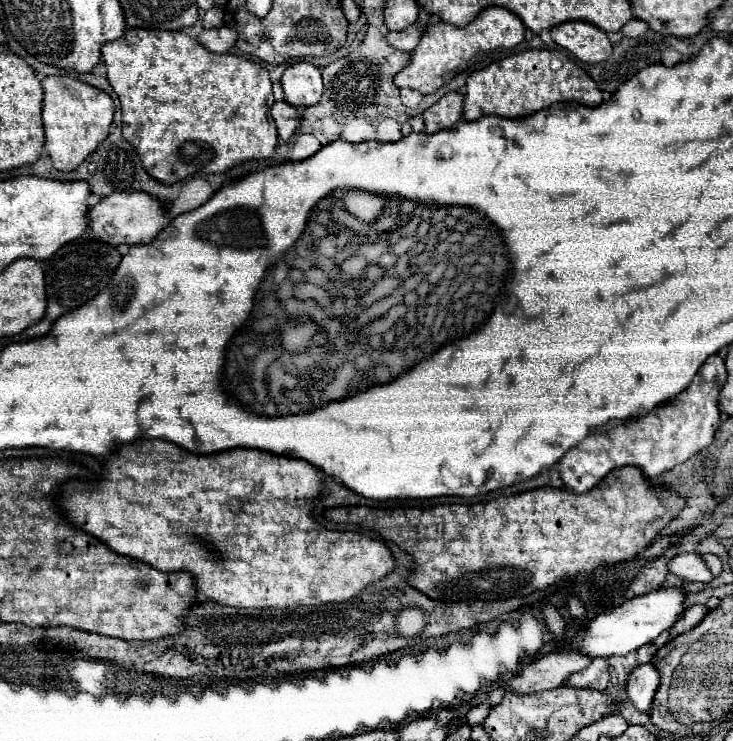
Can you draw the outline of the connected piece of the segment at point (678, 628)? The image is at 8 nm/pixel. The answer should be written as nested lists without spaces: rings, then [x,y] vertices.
[[[693,605],[685,611],[685,615],[675,623],[675,627],[671,629],[671,637],[677,637],[681,633],[685,633],[687,629],[693,629],[695,625],[699,625],[699,621],[705,617],[707,607],[705,605]]]

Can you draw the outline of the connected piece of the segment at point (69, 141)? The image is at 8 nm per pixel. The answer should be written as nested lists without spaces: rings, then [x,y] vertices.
[[[69,75],[43,77],[43,125],[45,125],[45,149],[57,171],[75,171],[101,141],[107,139],[113,123],[113,101],[107,93],[77,81]]]

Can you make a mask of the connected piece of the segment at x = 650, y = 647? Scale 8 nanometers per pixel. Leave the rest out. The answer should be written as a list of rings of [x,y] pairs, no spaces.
[[[647,643],[647,645],[639,647],[639,649],[637,649],[637,657],[639,657],[639,663],[649,663],[649,661],[653,661],[655,653],[657,653],[657,647],[655,647],[653,643]]]

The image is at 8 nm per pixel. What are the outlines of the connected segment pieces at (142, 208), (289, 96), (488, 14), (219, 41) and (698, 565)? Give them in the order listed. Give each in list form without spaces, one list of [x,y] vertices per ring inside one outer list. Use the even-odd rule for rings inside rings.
[[[133,191],[133,193],[113,193],[111,197],[101,199],[97,205],[89,209],[89,229],[87,235],[91,239],[97,239],[107,245],[141,245],[141,243],[151,243],[157,233],[171,223],[167,217],[165,209],[157,199],[153,199],[147,193]]]
[[[293,63],[283,71],[281,85],[285,91],[285,101],[293,107],[317,105],[323,95],[321,71],[313,63]]]
[[[489,7],[483,9],[475,21],[471,21],[467,27],[455,27],[449,23],[431,23],[423,37],[421,43],[417,45],[415,53],[411,55],[409,65],[397,73],[395,85],[415,89],[423,95],[435,93],[439,87],[443,87],[447,81],[451,81],[459,69],[475,57],[479,51],[493,51],[493,49],[511,49],[519,45],[525,39],[525,25],[515,17],[515,13],[503,9],[503,7]]]
[[[229,27],[207,29],[199,35],[199,43],[213,53],[227,53],[235,45],[235,41],[237,41],[237,33]]]
[[[697,551],[671,559],[669,571],[674,575],[681,575],[686,582],[709,583],[713,579],[709,567],[703,563],[703,559]]]

